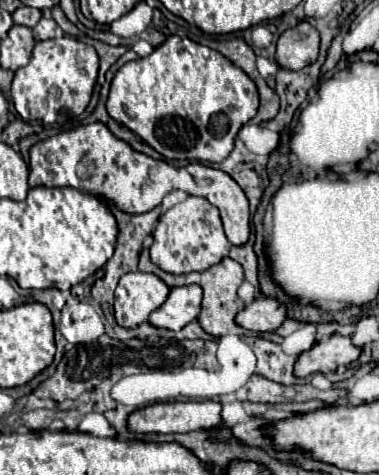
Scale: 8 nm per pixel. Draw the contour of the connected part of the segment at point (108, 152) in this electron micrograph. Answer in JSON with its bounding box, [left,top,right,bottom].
[29,122,251,246]

